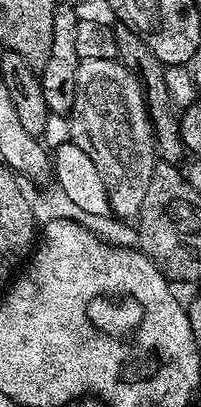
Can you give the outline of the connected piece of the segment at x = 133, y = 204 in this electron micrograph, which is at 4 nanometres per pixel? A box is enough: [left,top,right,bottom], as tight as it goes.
[69,59,157,218]

